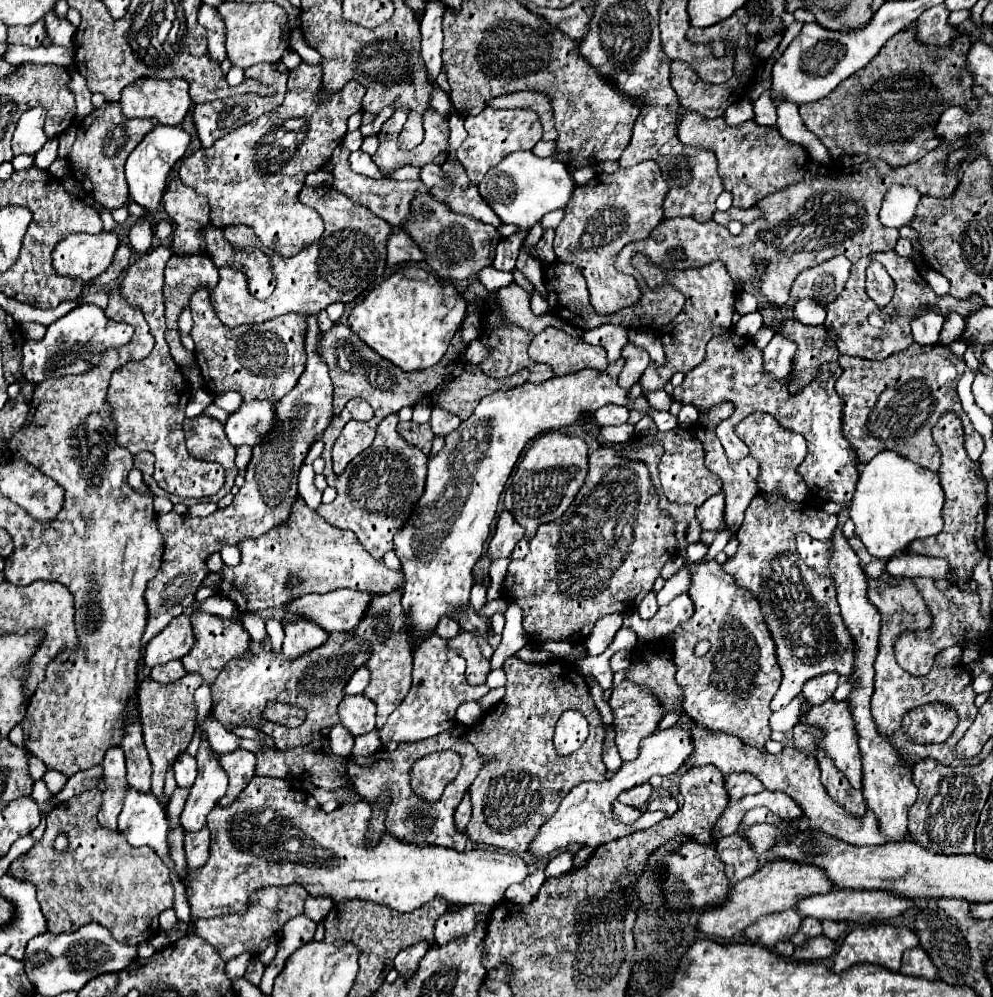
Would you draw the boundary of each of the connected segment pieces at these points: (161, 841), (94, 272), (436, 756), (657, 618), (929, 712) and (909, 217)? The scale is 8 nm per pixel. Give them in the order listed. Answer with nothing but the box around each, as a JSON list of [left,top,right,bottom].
[[119,785,173,867],[53,231,115,283],[411,751,461,801],[621,593,695,641],[902,703,959,743],[879,185,921,227]]

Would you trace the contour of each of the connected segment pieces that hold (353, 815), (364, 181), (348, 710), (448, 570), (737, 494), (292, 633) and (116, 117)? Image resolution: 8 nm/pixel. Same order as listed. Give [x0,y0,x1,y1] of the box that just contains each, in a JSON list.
[[183,777,529,921],[332,145,427,227],[339,695,375,735],[395,357,678,641],[695,403,759,531],[283,619,327,659],[69,103,155,209]]

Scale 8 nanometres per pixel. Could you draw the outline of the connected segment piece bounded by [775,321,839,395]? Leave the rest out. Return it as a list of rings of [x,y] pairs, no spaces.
[[[785,321],[775,331],[783,335],[785,339],[791,339],[793,343],[797,343],[797,353],[793,357],[793,369],[789,373],[791,395],[807,387],[819,375],[821,365],[837,361],[839,357],[837,347],[825,345],[827,329],[821,325],[813,327],[813,325],[803,325],[799,321]]]

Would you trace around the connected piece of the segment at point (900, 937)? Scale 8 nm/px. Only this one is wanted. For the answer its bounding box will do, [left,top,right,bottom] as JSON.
[833,925,919,973]

